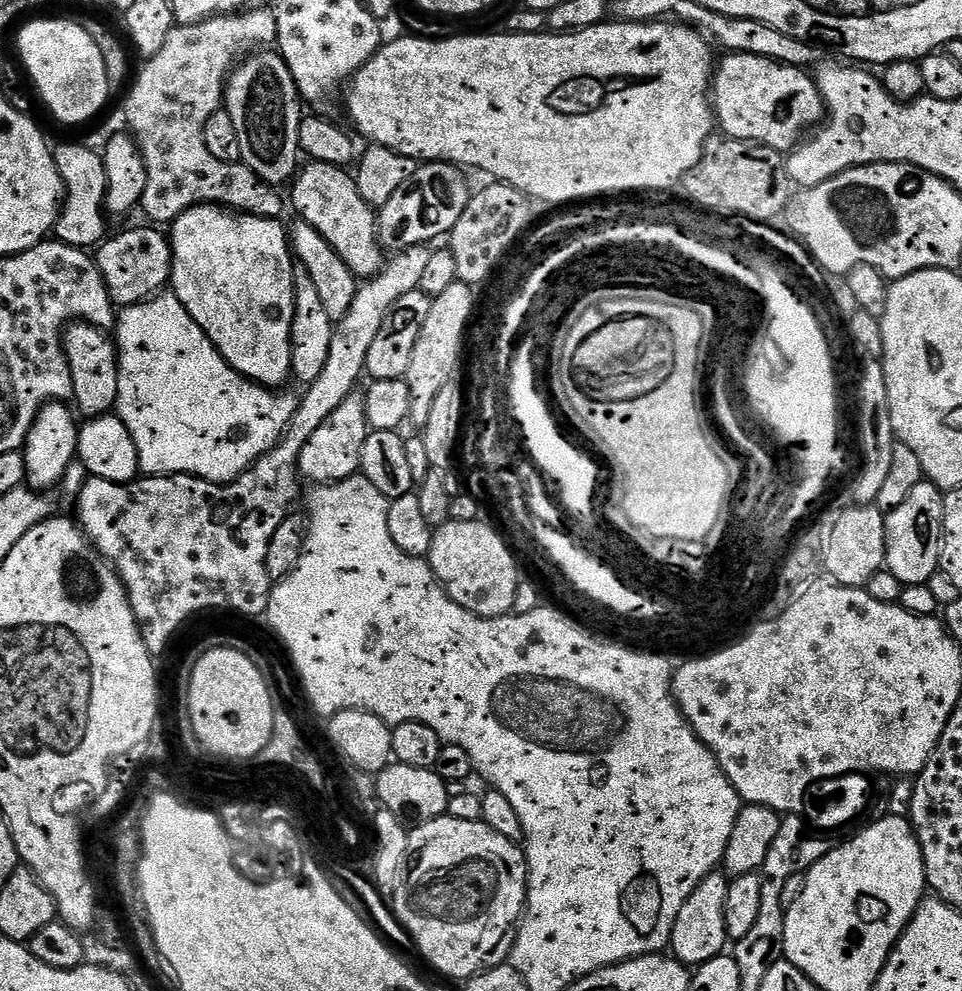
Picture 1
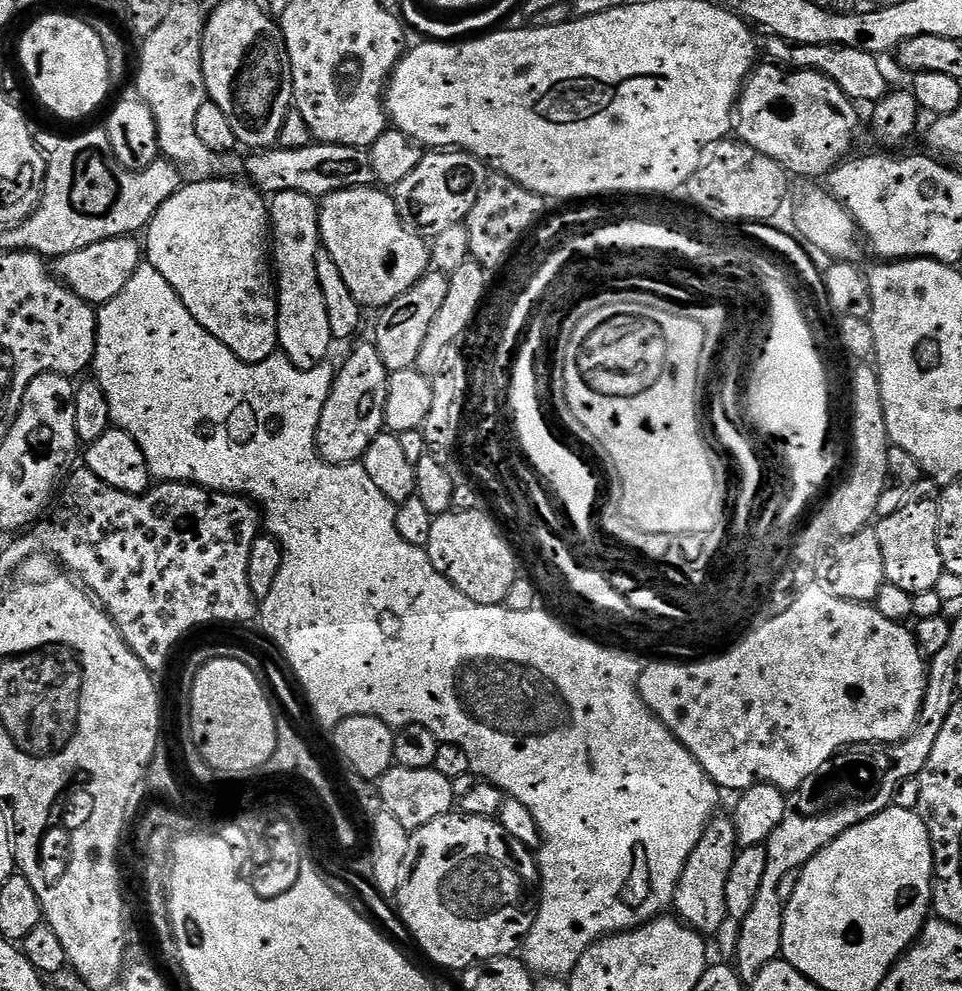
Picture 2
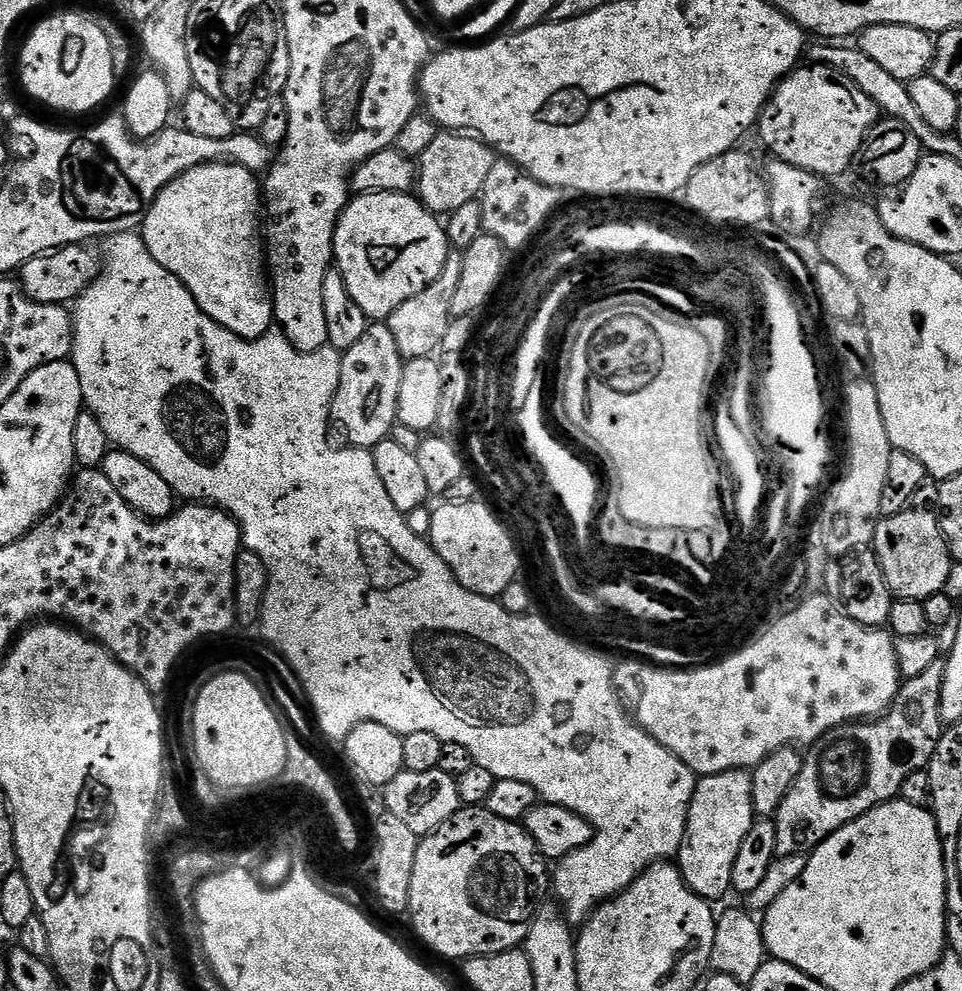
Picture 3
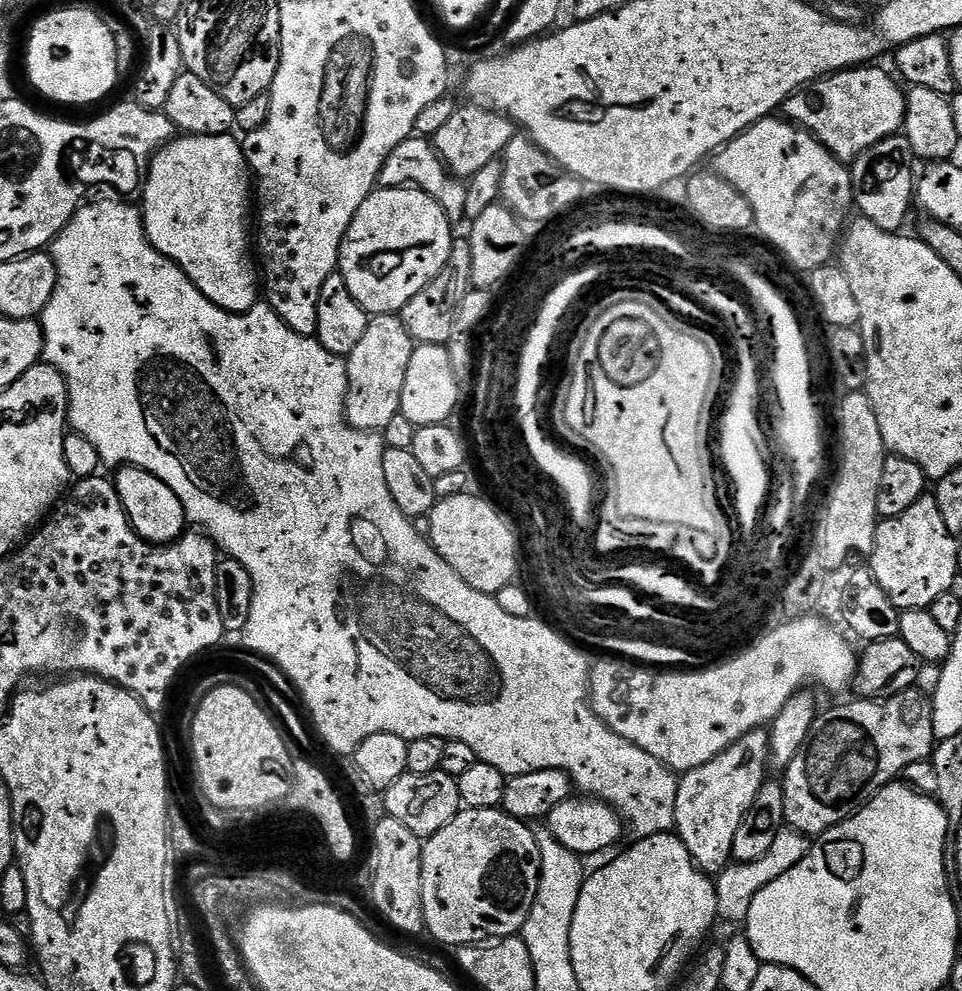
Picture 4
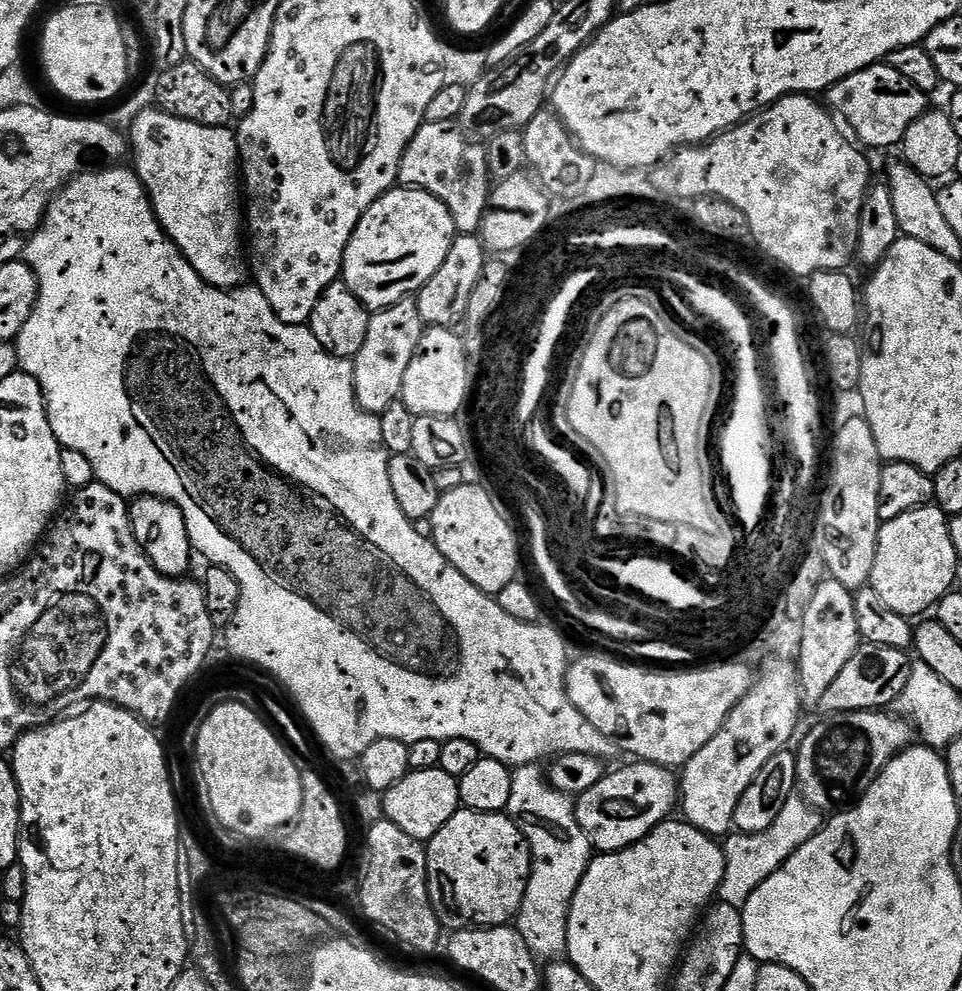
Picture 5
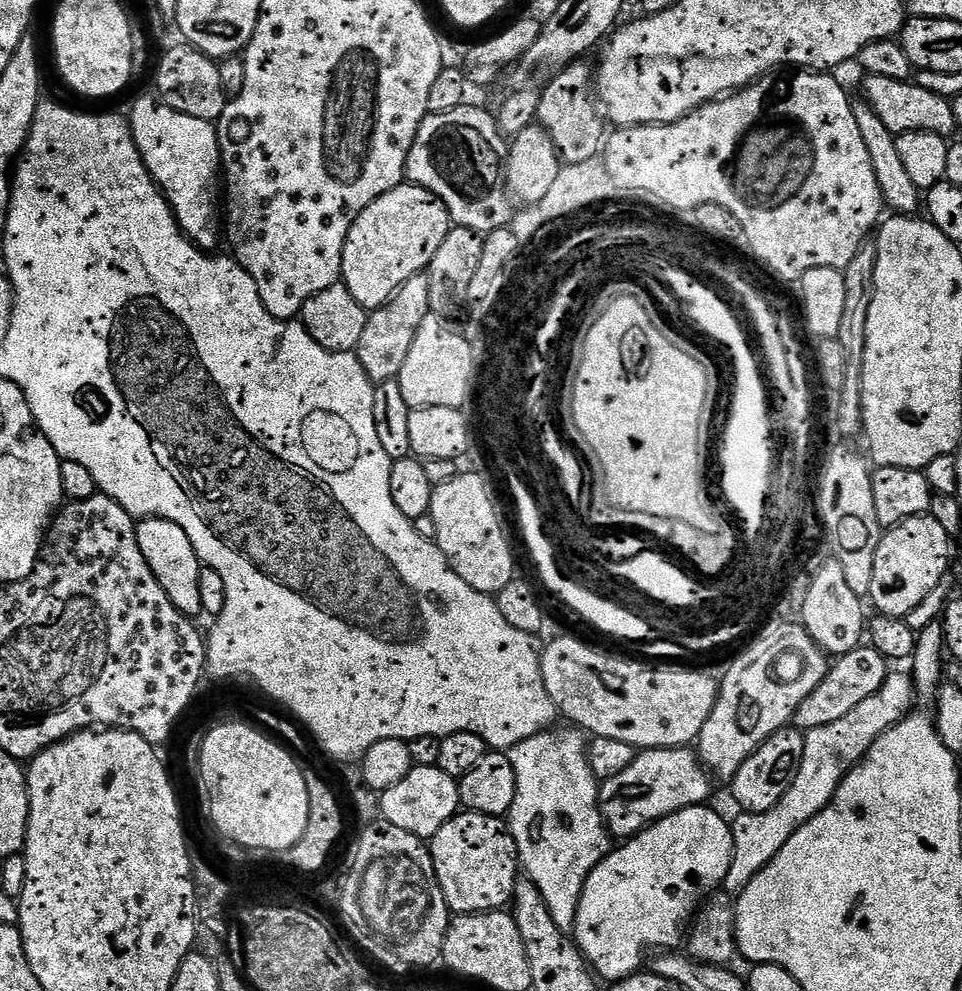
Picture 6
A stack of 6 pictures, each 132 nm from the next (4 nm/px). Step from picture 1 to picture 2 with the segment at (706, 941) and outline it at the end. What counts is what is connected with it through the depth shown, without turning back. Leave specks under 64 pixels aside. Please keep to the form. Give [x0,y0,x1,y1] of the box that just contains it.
[674,819,738,938]

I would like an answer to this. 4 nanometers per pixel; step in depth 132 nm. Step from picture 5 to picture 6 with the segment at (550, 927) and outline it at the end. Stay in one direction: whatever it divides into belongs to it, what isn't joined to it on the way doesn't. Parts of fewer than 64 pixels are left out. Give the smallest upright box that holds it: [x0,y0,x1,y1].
[506,728,614,933]

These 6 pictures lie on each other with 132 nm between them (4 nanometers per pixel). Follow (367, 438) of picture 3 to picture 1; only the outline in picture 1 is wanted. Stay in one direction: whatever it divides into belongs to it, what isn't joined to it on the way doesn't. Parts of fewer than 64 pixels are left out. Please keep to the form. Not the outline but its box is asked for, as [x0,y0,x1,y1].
[298,394,369,485]

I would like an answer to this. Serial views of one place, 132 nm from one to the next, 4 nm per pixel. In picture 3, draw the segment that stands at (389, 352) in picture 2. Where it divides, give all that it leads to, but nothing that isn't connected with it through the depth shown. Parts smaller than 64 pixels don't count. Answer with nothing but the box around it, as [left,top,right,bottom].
[386,251,463,361]

